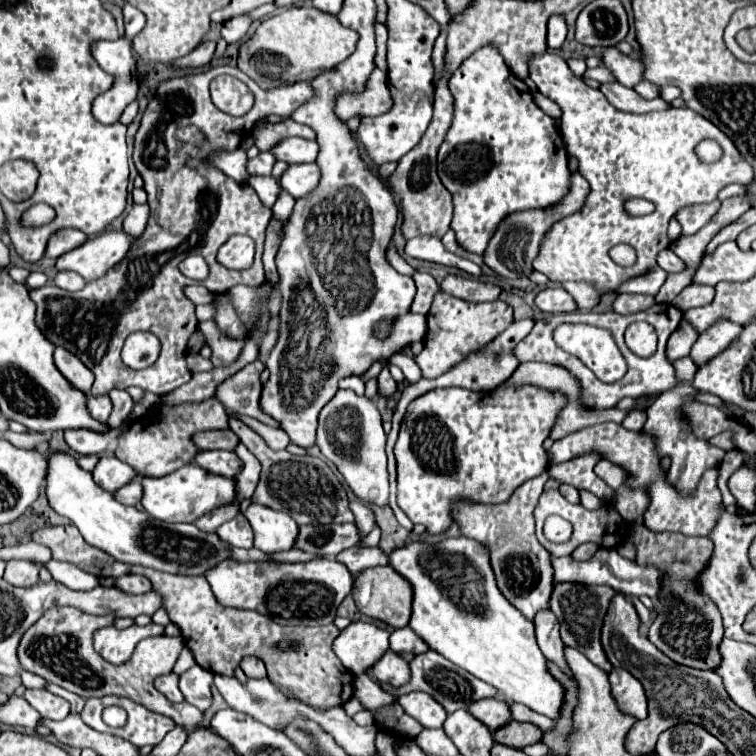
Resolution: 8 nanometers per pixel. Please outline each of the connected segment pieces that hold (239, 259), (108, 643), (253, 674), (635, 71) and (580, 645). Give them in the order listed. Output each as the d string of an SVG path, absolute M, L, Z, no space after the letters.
M236 236L230 238L220 250L218 250L218 262L226 268L242 270L248 268L254 260L254 242L248 236Z
M104 626L94 632L94 648L108 662L120 665L132 658L138 642L148 636L164 634L164 626L130 626L126 630L116 630L114 626Z
M244 658L244 660L240 662L240 668L244 670L244 674L246 674L248 678L256 678L256 680L266 678L264 662L260 662L258 658Z
M606 48L602 54L602 64L614 74L614 78L624 84L624 86L636 86L642 78L640 74L644 72L644 68L640 66L640 60L630 58L620 54L616 48Z
M558 582L556 590L552 592L552 602L550 602L550 610L556 614L558 622L560 622L560 634L566 646L576 648L578 652L582 652L590 662L594 662L598 668L610 672L612 664L606 658L602 644L600 644L600 628L602 628L602 618L608 610L610 600L616 596L618 592L610 586L580 586L574 582Z

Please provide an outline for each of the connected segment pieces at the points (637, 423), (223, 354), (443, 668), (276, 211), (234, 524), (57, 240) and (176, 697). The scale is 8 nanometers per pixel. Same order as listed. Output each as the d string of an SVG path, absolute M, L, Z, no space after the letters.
M634 410L634 412L630 412L628 416L626 416L626 420L622 422L622 426L626 428L626 430L632 430L632 432L640 432L642 428L644 428L644 424L646 424L646 412L644 410Z
M214 320L208 322L200 322L198 326L206 338L206 344L212 350L210 362L220 366L220 364L228 364L232 362L232 358L236 358L236 354L240 354L240 346L244 346L242 340L238 338L230 338L226 334L222 334L222 330L216 326Z
M428 650L420 656L416 656L412 662L410 662L410 670L412 670L412 682L408 686L400 686L400 688L394 688L394 686L388 686L388 684L380 684L386 692L390 692L392 696L400 698L404 694L410 694L410 692L426 692L430 694L436 702L440 702L448 712L456 712L460 708L468 708L472 702L480 700L480 698L488 698L488 696L496 696L496 690L492 686L488 686L486 682L480 682L476 676L468 674L466 670L460 670L460 666L448 662L444 656L436 654L434 650Z
M282 190L280 196L278 196L278 200L276 200L276 204L272 206L272 218L276 222L280 222L280 230L278 230L280 240L284 238L284 226L286 226L290 214L292 214L292 208L294 208L294 198L286 190Z
M238 514L236 518L224 522L222 526L218 526L216 532L230 546L236 546L236 548L252 548L254 536L252 536L252 528L250 528L248 520L244 518L244 514Z
M62 228L50 236L48 246L46 246L46 256L48 258L60 258L62 254L70 252L72 248L78 248L80 244L84 244L86 238L88 236L76 228Z
M168 674L168 676L160 676L154 680L154 686L158 692L162 692L170 702L182 702L182 692L178 690L178 676L176 674Z

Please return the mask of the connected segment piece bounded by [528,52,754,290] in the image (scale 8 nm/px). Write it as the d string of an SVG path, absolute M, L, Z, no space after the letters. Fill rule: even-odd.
M550 52L532 54L532 58L528 60L528 70L530 70L530 78L534 80L538 90L562 108L560 132L564 138L564 146L566 146L568 154L578 160L580 174L590 182L590 194L586 198L584 206L580 208L580 212L574 214L572 218L568 216L568 224L566 224L566 218L562 218L546 232L546 236L540 244L540 252L538 252L536 260L532 262L534 270L546 274L556 284L566 282L566 280L588 280L588 282L594 282L600 288L608 290L612 286L616 288L620 282L628 280L630 276L642 275L642 272L656 266L656 254L664 246L670 244L666 238L666 228L668 228L668 220L672 218L672 214L676 214L676 210L690 206L690 204L698 204L698 202L712 202L712 200L716 200L718 192L728 184L734 184L734 182L750 184L754 180L754 170L752 170L752 166L748 166L748 162L744 160L744 156L740 154L736 144L718 126L714 126L704 116L696 114L694 110L672 108L672 110L666 110L660 114L620 112L612 104L608 104L608 100L602 92L584 84L582 78L576 78L570 72L564 58L550 54ZM708 138L718 142L722 148L722 158L712 164L702 162L696 154L696 146ZM634 196L650 200L656 206L656 210L648 216L638 216L638 218L628 216L624 212L622 204ZM616 244L628 244L636 250L638 258L636 258L634 266L624 268L610 258L608 252Z

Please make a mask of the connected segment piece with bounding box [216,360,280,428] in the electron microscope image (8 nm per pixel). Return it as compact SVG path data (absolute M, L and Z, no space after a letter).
M261 360L254 361L240 370L240 374L232 376L226 386L226 394L222 390L216 392L216 398L224 404L226 410L234 410L238 414L252 416L264 424L279 428L279 423L262 412L260 396L262 396L262 380L260 374L264 370Z

